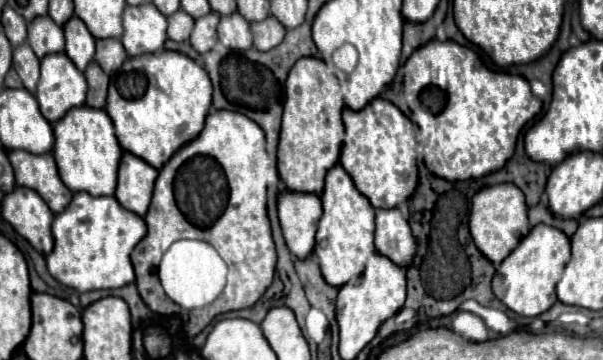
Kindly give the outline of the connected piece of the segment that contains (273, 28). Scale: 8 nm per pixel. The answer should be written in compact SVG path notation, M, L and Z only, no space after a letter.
M269 16L263 22L253 22L251 32L253 32L253 46L261 52L267 52L283 40L285 26L277 18Z

